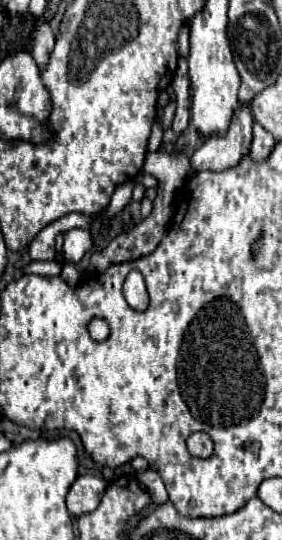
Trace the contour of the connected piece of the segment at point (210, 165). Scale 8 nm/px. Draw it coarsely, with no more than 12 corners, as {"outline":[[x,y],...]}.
{"outline":[[238,102],[230,128],[206,140],[192,170],[226,170],[246,156],[250,104]]}

